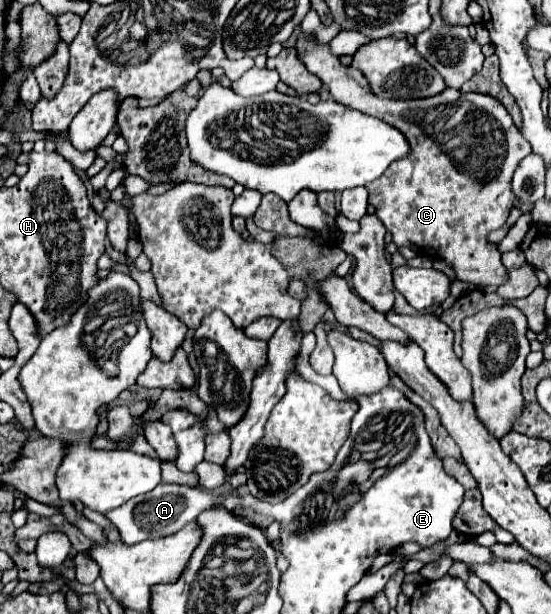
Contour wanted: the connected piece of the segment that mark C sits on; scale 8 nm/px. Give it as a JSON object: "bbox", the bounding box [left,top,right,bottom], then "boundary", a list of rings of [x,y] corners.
{"bbox":[296,32,532,284],"boundary":[[[300,32],[296,50],[304,66],[316,74],[330,90],[332,98],[352,110],[360,110],[362,114],[380,118],[388,122],[390,126],[396,126],[408,138],[408,144],[412,146],[412,154],[408,158],[392,162],[388,170],[382,174],[380,180],[368,182],[368,202],[376,208],[376,216],[382,220],[388,232],[392,232],[392,242],[400,246],[412,248],[416,254],[426,256],[438,256],[454,266],[458,280],[468,284],[502,284],[508,280],[508,270],[502,266],[500,252],[494,244],[488,244],[486,236],[502,228],[510,208],[514,208],[516,196],[512,194],[510,182],[516,166],[522,158],[526,158],[532,152],[532,146],[528,146],[528,140],[520,134],[520,130],[514,126],[510,114],[506,108],[492,96],[476,94],[476,92],[460,92],[456,88],[448,88],[442,94],[422,98],[422,100],[388,100],[378,98],[372,94],[368,80],[360,70],[354,70],[350,66],[344,66],[340,62],[340,56],[330,52],[330,44],[318,44],[310,34]]]}

